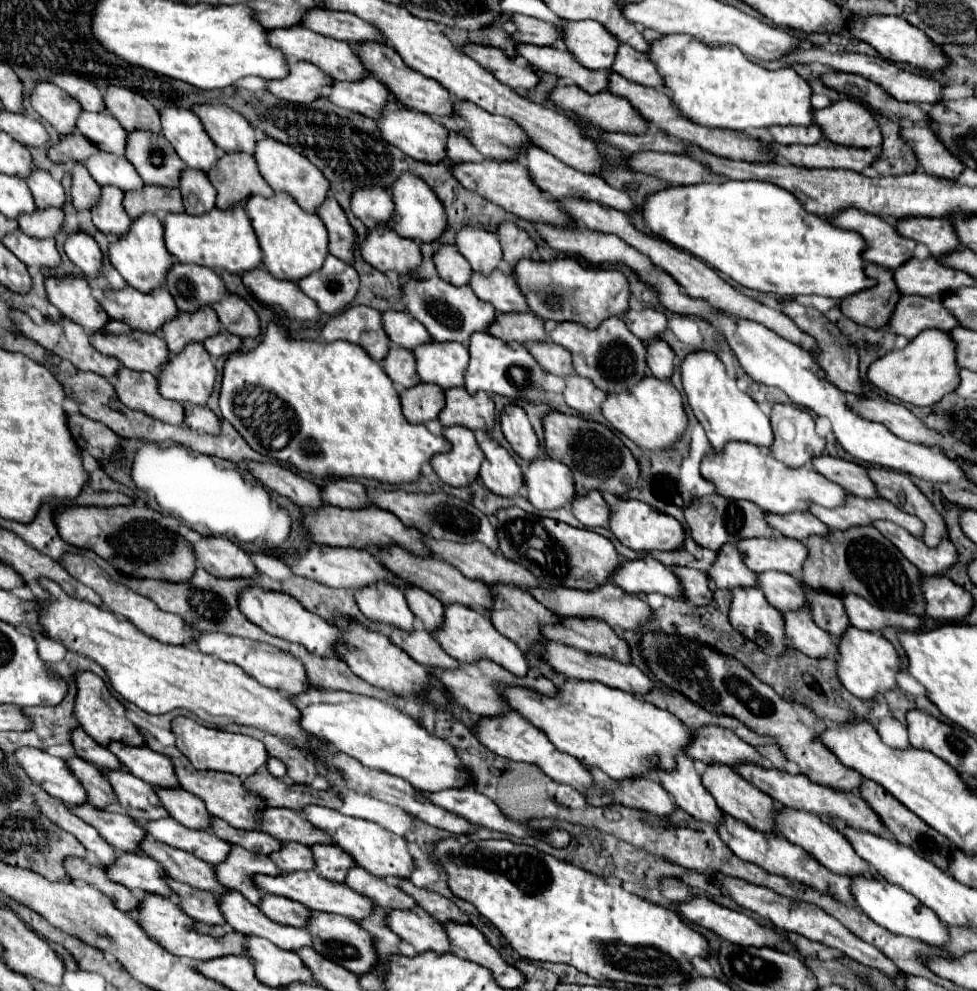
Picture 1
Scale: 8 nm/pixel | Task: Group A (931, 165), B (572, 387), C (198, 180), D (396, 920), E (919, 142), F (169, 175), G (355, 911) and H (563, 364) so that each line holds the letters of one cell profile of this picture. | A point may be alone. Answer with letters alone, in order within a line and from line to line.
A E
B
C
D
F
G
H

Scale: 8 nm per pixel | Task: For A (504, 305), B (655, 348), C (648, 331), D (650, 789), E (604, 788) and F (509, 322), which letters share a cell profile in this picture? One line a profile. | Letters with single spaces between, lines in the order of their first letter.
A
B
C
D E
F

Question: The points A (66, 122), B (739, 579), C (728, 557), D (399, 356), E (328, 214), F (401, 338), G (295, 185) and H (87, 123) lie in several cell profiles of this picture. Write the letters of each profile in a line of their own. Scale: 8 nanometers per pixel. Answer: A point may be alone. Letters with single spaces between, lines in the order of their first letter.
A
B C
D
E
F
G
H

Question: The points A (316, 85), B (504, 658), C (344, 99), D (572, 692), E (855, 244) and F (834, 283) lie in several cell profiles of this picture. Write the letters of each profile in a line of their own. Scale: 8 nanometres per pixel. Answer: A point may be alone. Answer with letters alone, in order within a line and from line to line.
A
B
C
D
E F

